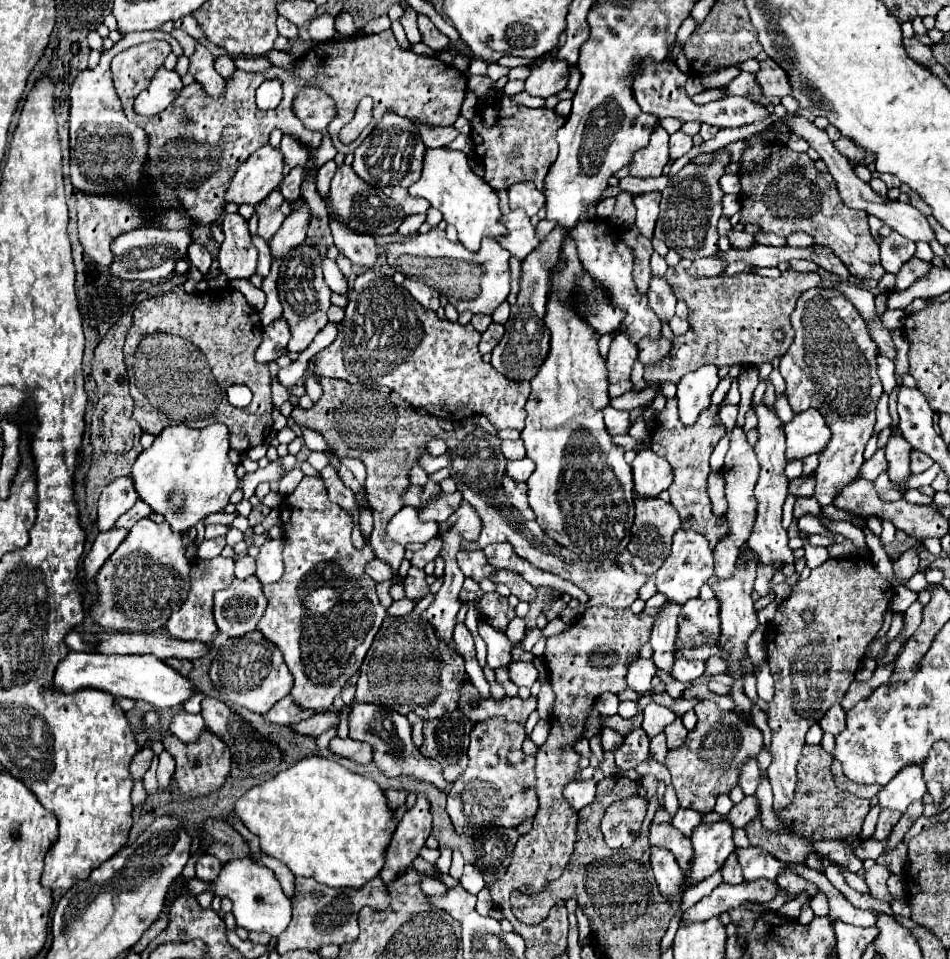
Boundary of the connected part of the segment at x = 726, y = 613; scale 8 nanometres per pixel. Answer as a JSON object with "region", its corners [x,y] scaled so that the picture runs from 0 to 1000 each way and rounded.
{"region":[[[786,566],[778,570],[778,583],[776,583],[776,587],[774,587],[774,597],[772,597],[772,602],[767,602],[767,604],[757,604],[757,602],[751,600],[751,602],[744,606],[744,610],[751,614],[757,631],[759,631],[759,637],[757,637],[757,645],[759,645],[759,666],[757,666],[757,670],[761,673],[761,677],[767,679],[767,687],[765,687],[765,689],[767,689],[767,700],[772,702],[769,706],[774,708],[774,714],[772,714],[772,718],[769,718],[769,729],[772,729],[774,735],[778,737],[776,746],[778,746],[778,748],[784,748],[786,752],[788,752],[788,748],[786,748],[784,741],[791,739],[793,733],[791,733],[791,729],[782,723],[782,702],[780,702],[780,696],[778,696],[778,687],[780,687],[780,683],[782,683],[784,677],[786,677],[786,666],[791,664],[791,660],[793,660],[793,658],[797,656],[797,652],[799,652],[797,641],[795,641],[795,637],[793,637],[793,625],[791,625],[793,606],[795,606],[795,585],[793,585],[791,579],[788,579],[788,568],[786,568]]]}

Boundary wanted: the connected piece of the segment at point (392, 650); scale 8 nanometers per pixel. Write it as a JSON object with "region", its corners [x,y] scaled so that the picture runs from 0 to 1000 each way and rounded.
{"region":[[[441,641],[407,643],[399,664],[395,664],[376,710],[374,731],[407,735],[418,743],[437,743],[443,750],[458,750],[483,737],[485,716],[494,710],[489,689],[479,677],[479,670],[464,668],[458,656]]]}

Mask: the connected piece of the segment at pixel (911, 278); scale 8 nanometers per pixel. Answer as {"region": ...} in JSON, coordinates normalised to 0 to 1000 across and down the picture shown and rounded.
{"region":[[[959,268],[951,278],[948,283],[944,285],[944,295],[940,299],[940,303],[951,303],[955,301],[957,297],[961,297],[965,291],[969,291],[976,281],[980,281],[980,274],[974,274],[974,272],[967,272],[965,268]]]}

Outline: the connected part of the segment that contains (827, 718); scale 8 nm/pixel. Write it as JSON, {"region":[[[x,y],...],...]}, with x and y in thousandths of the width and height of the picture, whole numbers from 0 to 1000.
{"region":[[[883,733],[877,735],[877,737],[873,737],[871,743],[866,746],[866,750],[862,752],[862,756],[864,756],[864,760],[868,764],[875,764],[875,766],[885,764],[887,756],[889,756],[889,741],[887,741],[887,737]]]}

